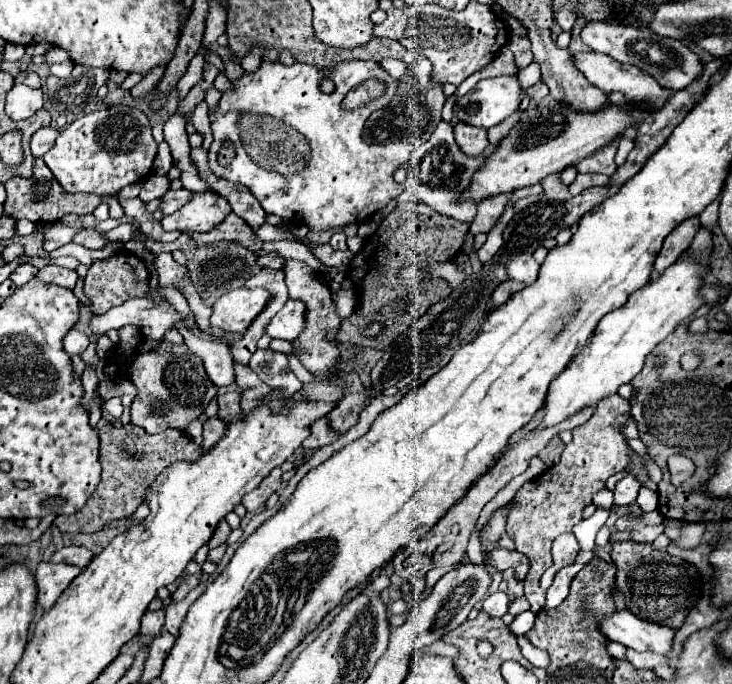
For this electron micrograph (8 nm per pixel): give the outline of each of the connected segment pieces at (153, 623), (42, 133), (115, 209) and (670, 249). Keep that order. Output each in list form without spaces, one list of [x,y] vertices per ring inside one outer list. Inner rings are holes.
[[[157,610],[157,612],[145,612],[143,620],[141,620],[141,634],[147,636],[157,636],[161,632],[165,624],[165,610]]]
[[[47,126],[47,128],[41,128],[33,134],[31,138],[31,152],[35,156],[45,156],[53,146],[55,146],[55,138],[59,136],[59,130]]]
[[[101,196],[102,202],[106,202],[109,206],[109,216],[113,219],[120,219],[125,214],[123,212],[123,209],[121,208],[121,205],[119,204],[119,201],[117,200],[117,197],[104,197]]]
[[[687,218],[683,220],[663,242],[663,248],[659,252],[659,256],[655,258],[655,270],[653,270],[653,278],[659,276],[667,266],[671,266],[689,246],[693,236],[699,230],[699,218]]]

